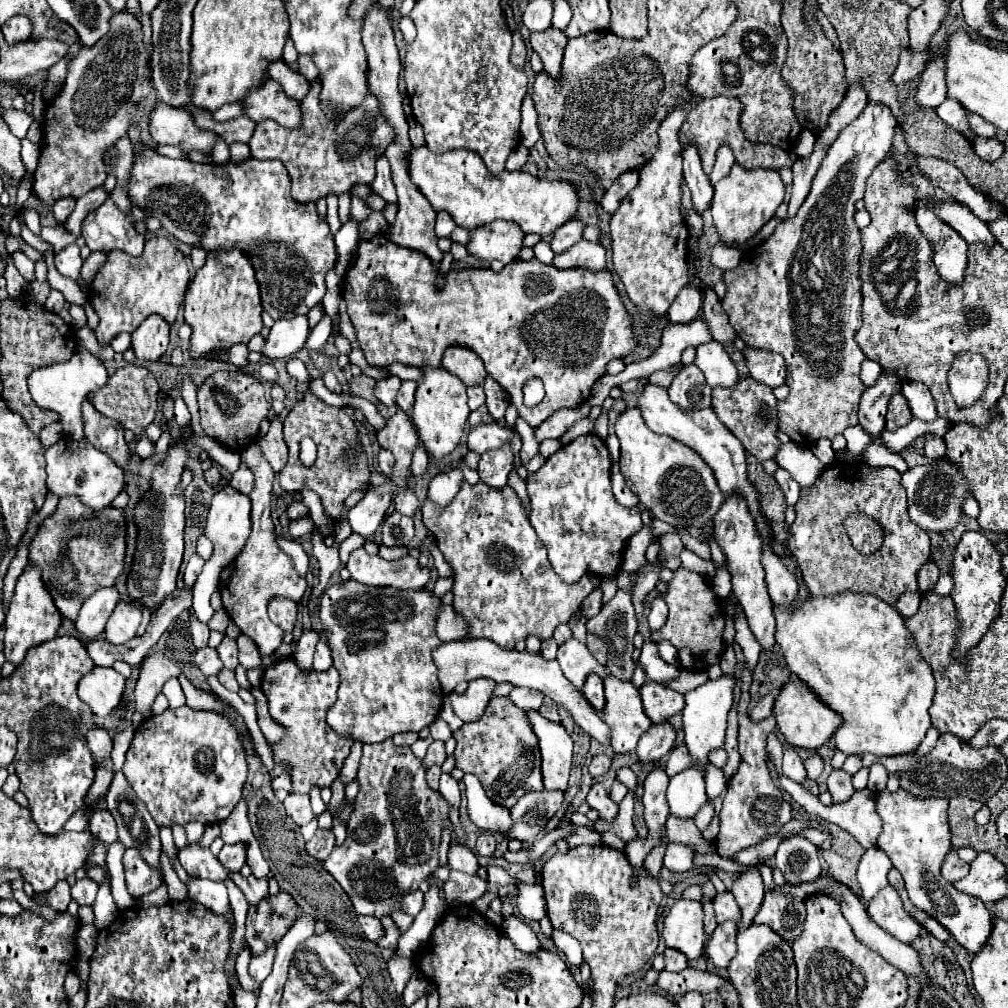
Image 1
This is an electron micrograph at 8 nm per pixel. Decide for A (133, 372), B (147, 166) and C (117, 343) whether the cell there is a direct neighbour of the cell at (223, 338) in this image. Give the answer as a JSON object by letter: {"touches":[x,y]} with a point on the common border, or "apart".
{"A":"apart","B":{"touches":[253,267]},"C":"apart"}

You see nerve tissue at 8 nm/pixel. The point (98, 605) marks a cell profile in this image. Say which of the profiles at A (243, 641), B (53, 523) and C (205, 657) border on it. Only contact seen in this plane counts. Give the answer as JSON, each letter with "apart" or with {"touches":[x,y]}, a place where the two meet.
{"A":"apart","B":{"touches":[90,597]},"C":"apart"}

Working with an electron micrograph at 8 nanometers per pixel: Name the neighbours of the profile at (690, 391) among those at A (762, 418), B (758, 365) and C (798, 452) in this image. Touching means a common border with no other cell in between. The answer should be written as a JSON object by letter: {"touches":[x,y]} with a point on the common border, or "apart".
{"A":{"touches":[711,397]},"B":"apart","C":"apart"}

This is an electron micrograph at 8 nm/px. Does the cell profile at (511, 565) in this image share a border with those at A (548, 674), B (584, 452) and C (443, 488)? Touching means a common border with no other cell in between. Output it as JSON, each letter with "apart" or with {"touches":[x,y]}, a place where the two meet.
{"A":{"touches":[491,640]},"B":{"touches":[550,561]},"C":{"touches":[450,503]}}

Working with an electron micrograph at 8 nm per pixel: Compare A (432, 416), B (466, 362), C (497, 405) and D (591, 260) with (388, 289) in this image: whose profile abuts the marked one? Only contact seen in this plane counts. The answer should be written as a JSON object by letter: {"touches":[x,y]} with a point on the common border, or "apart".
{"A":{"touches":[431,367]},"B":{"touches":[470,350]},"C":{"touches":[500,386]},"D":{"touches":[578,267]}}

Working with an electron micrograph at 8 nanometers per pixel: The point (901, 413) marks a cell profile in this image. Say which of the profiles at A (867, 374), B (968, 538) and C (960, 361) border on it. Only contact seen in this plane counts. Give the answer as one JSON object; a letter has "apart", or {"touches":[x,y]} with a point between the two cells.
{"A":"apart","B":"apart","C":"apart"}

